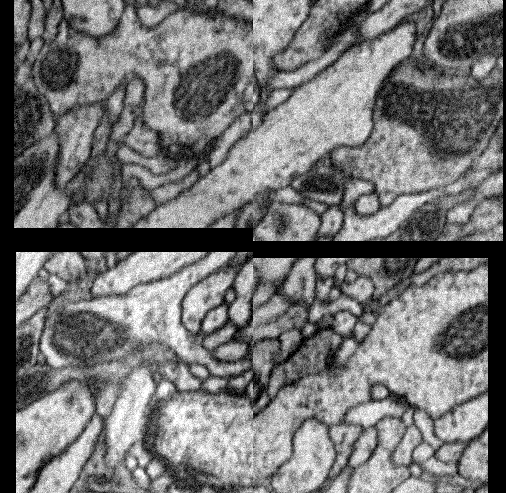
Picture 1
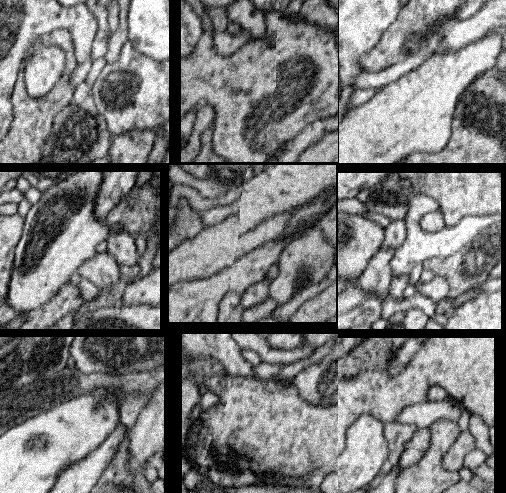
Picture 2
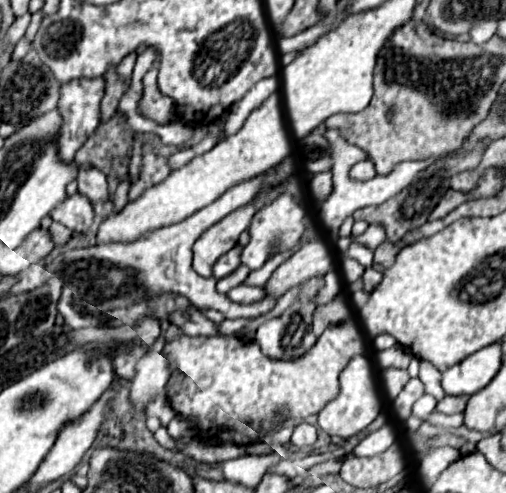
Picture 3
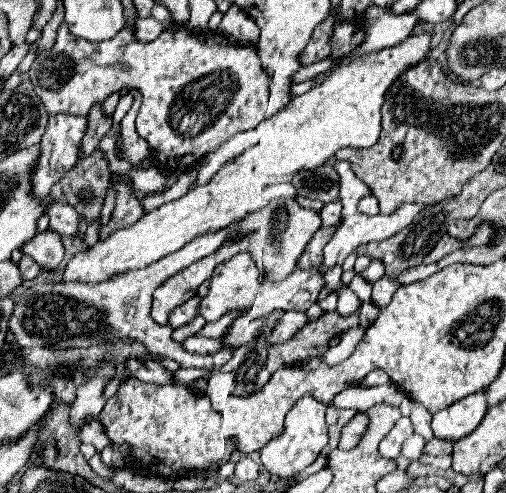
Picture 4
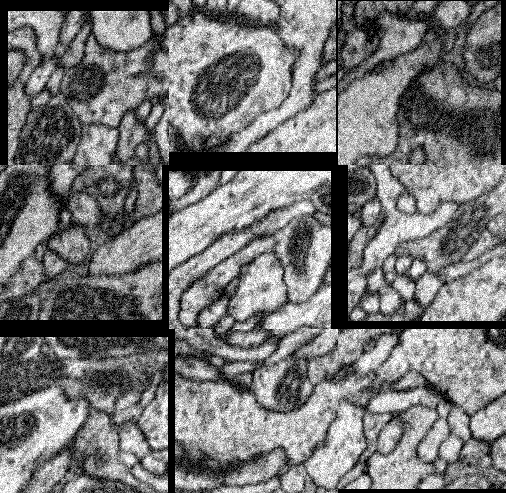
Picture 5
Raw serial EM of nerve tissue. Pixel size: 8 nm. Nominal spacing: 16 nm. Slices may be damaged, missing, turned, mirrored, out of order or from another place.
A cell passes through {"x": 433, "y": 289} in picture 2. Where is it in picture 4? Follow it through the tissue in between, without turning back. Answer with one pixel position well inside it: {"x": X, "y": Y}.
{"x": 376, "y": 270}

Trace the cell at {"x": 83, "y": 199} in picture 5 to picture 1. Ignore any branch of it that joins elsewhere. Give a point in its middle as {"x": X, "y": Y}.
{"x": 85, "y": 219}

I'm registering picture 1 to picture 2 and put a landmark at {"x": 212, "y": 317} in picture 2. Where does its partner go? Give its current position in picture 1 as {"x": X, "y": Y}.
{"x": 176, "y": 317}

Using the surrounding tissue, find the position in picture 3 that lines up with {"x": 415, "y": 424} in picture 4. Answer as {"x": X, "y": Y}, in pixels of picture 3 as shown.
{"x": 424, "y": 384}

